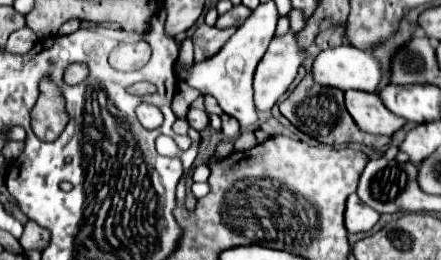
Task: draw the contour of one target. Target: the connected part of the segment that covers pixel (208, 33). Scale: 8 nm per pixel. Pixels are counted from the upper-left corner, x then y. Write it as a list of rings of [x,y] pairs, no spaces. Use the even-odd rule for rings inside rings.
[[[200,25],[196,29],[196,33],[192,35],[194,41],[194,61],[202,61],[212,57],[214,53],[218,53],[224,43],[234,35],[234,27],[232,29],[216,29],[216,27],[208,27],[208,25]]]

